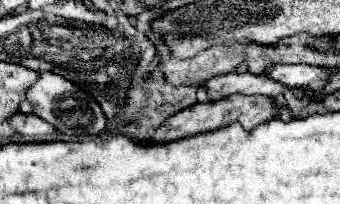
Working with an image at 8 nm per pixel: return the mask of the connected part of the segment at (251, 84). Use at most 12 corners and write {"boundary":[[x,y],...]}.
{"boundary":[[230,72],[206,80],[212,100],[232,94],[276,98],[292,90],[262,74]]}

